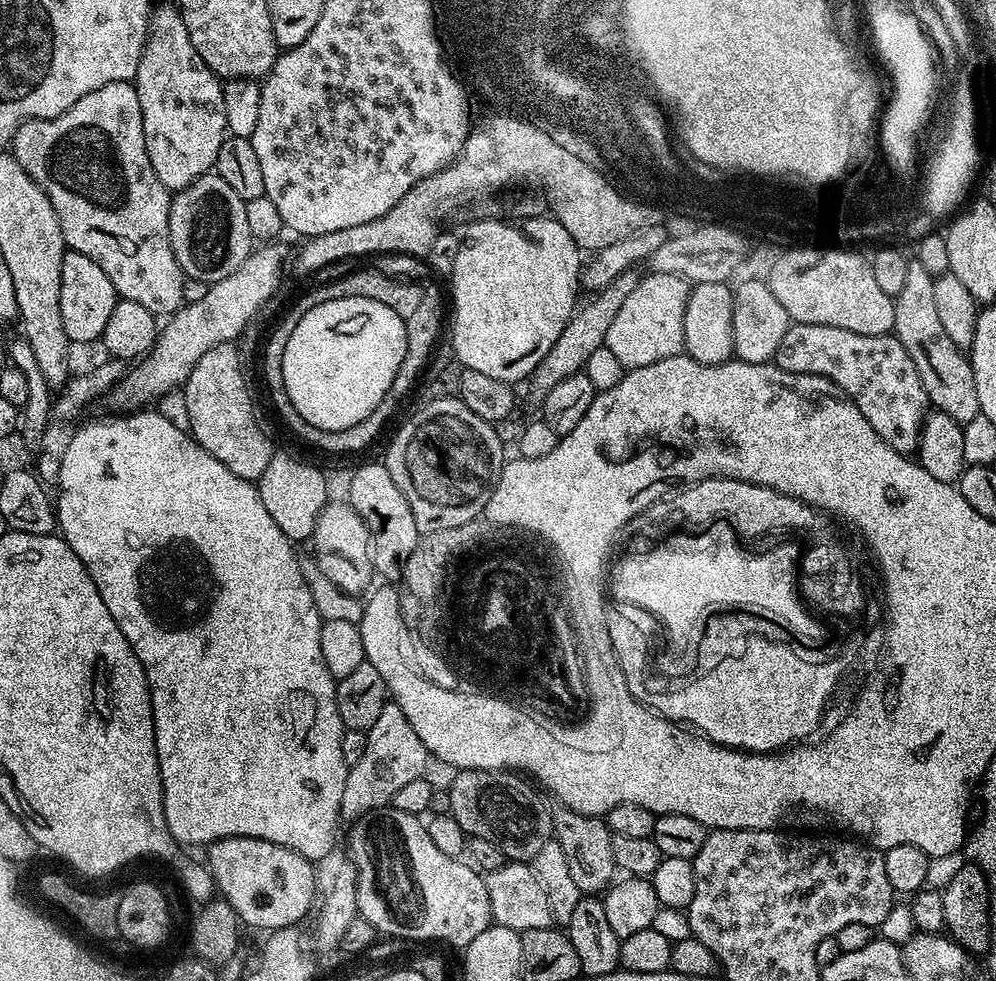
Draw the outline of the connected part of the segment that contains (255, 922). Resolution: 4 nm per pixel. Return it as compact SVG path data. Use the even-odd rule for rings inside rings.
M225 836L207 845L206 852L206 867L216 883L216 892L225 904L236 911L236 919L241 925L272 928L268 930L292 928L298 925L296 923L307 914L311 906L313 909L317 899L318 872L313 861L294 850L258 838Z

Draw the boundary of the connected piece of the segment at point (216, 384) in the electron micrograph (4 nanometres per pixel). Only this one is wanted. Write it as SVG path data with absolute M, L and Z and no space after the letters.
M235 343L219 344L214 350L206 350L202 358L190 370L190 378L183 386L186 398L186 410L190 414L190 435L197 440L213 456L226 466L238 478L249 482L259 481L262 470L270 463L274 451L274 445L268 441L266 433L260 429L256 421L256 408L252 405L252 396L248 393L248 380L244 377L244 368L240 365L240 352Z

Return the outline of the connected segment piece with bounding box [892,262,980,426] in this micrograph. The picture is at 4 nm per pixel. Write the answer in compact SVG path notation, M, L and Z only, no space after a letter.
M917 262L909 263L906 283L902 290L894 298L894 326L892 332L900 339L902 346L906 346L906 354L914 362L918 370L918 378L928 395L929 405L935 411L954 418L963 426L976 416L980 415L980 403L978 402L978 386L974 386L974 370L971 359L959 348L950 342L942 321L938 318L938 309L934 307L934 276L923 269Z

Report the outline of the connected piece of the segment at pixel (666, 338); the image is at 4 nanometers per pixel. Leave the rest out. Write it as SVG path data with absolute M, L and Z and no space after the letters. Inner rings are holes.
M648 274L641 279L614 320L610 323L606 346L614 350L624 369L650 366L662 358L684 352L684 315L690 284L683 276Z

